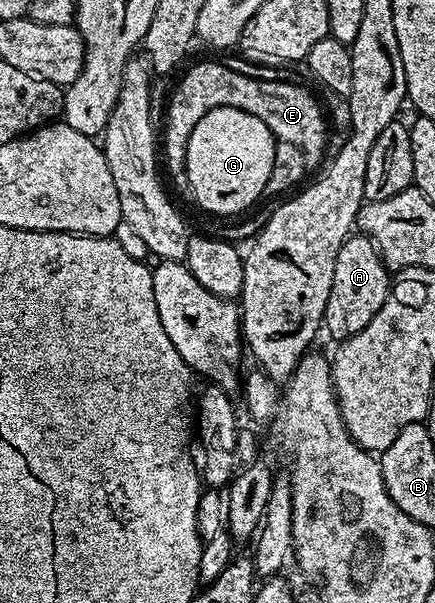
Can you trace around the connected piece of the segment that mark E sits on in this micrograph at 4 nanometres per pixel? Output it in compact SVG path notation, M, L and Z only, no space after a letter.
M224 61L197 62L181 78L181 83L173 90L164 111L163 162L169 165L169 174L181 194L188 195L189 169L185 167L187 160L187 144L191 140L191 132L195 132L195 124L207 116L215 108L239 108L255 120L263 120L277 142L295 144L299 152L303 152L306 167L320 167L325 158L325 114L313 94L305 86L283 84L282 82L264 82L252 76L243 76L225 66Z

